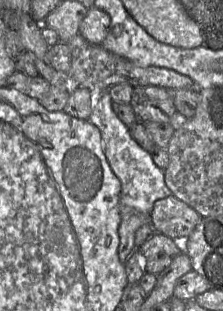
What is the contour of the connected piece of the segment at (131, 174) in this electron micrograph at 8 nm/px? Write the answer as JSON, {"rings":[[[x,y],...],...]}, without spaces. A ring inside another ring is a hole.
{"rings":[[[92,90],[93,106],[88,120],[95,125],[101,134],[102,149],[107,161],[121,182],[121,204],[133,207],[141,213],[149,214],[155,200],[167,190],[164,188],[164,170],[158,168],[151,154],[142,149],[129,136],[129,128],[117,117],[112,109],[112,99],[108,90]],[[162,182],[162,189],[158,189]]]}

